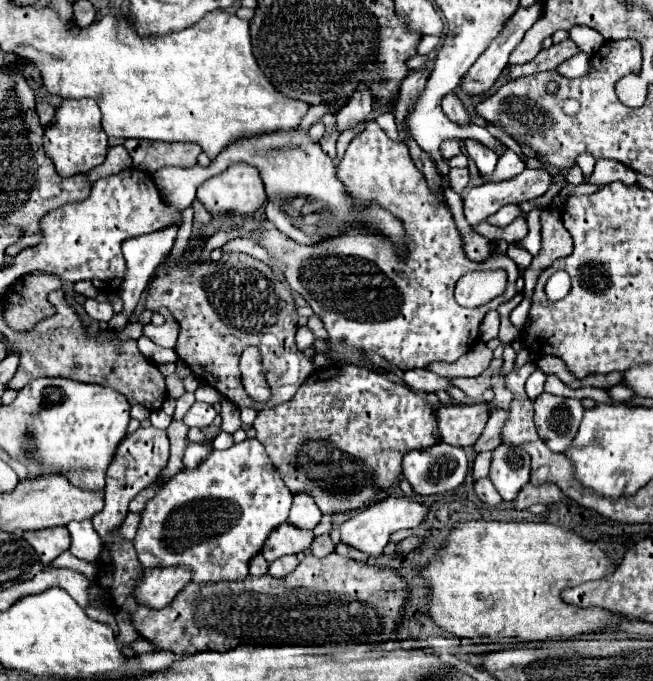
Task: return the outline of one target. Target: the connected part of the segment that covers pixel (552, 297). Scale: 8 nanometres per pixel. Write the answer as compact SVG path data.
M563 270L556 271L548 280L545 286L546 294L549 295L549 300L555 302L558 295L561 299L568 294L571 287L571 279Z

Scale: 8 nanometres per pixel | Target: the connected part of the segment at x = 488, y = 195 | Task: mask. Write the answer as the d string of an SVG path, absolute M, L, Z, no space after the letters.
M524 170L506 182L488 182L480 188L470 188L464 196L464 216L470 224L478 224L506 204L534 200L550 188L546 170Z

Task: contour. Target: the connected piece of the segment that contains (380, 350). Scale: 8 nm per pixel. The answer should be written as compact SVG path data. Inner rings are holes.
M368 120L362 134L358 134L350 142L342 162L338 164L338 178L344 182L348 192L356 196L356 200L376 200L380 206L388 208L394 216L404 220L404 226L408 230L408 260L404 260L404 264L396 260L396 252L392 252L388 244L380 244L376 236L368 236L368 232L360 232L360 228L348 228L348 232L344 232L344 236L338 236L336 240L324 240L324 244L304 248L300 244L294 244L294 240L288 240L284 234L276 232L276 228L266 222L264 232L258 240L280 262L290 288L298 292L312 306L314 314L318 314L324 322L324 328L328 332L326 356L332 362L344 360L350 364L366 366L366 354L378 354L386 358L388 364L400 370L428 368L428 364L432 362L456 362L478 340L478 328L486 312L496 310L500 304L516 296L516 280L520 276L518 266L506 254L494 254L492 250L484 262L474 262L466 256L462 236L456 228L450 208L440 202L438 196L428 188L424 174L414 166L408 154L408 146L388 138L388 134L376 124L376 120ZM494 268L502 268L508 274L508 286L504 294L478 308L458 306L458 302L454 300L454 286L458 278L472 270Z

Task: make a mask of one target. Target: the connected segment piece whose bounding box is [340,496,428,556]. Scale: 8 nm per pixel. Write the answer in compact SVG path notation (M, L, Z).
M388 496L360 512L354 512L342 526L340 526L340 540L360 552L366 552L368 556L380 556L384 546L388 544L390 540L390 534L396 532L396 530L402 530L402 528L416 528L424 516L428 512L428 506L426 504L420 504L420 502L414 502L406 496L402 498L396 498L396 496Z

